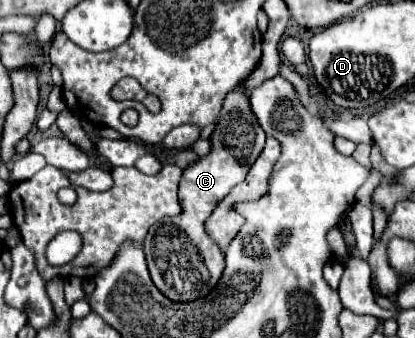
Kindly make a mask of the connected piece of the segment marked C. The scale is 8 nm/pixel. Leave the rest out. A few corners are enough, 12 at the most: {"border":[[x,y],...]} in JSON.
{"border":[[245,83],[223,99],[211,151],[181,175],[181,213],[143,247],[171,301],[205,297],[225,271],[207,215],[267,137]]}

